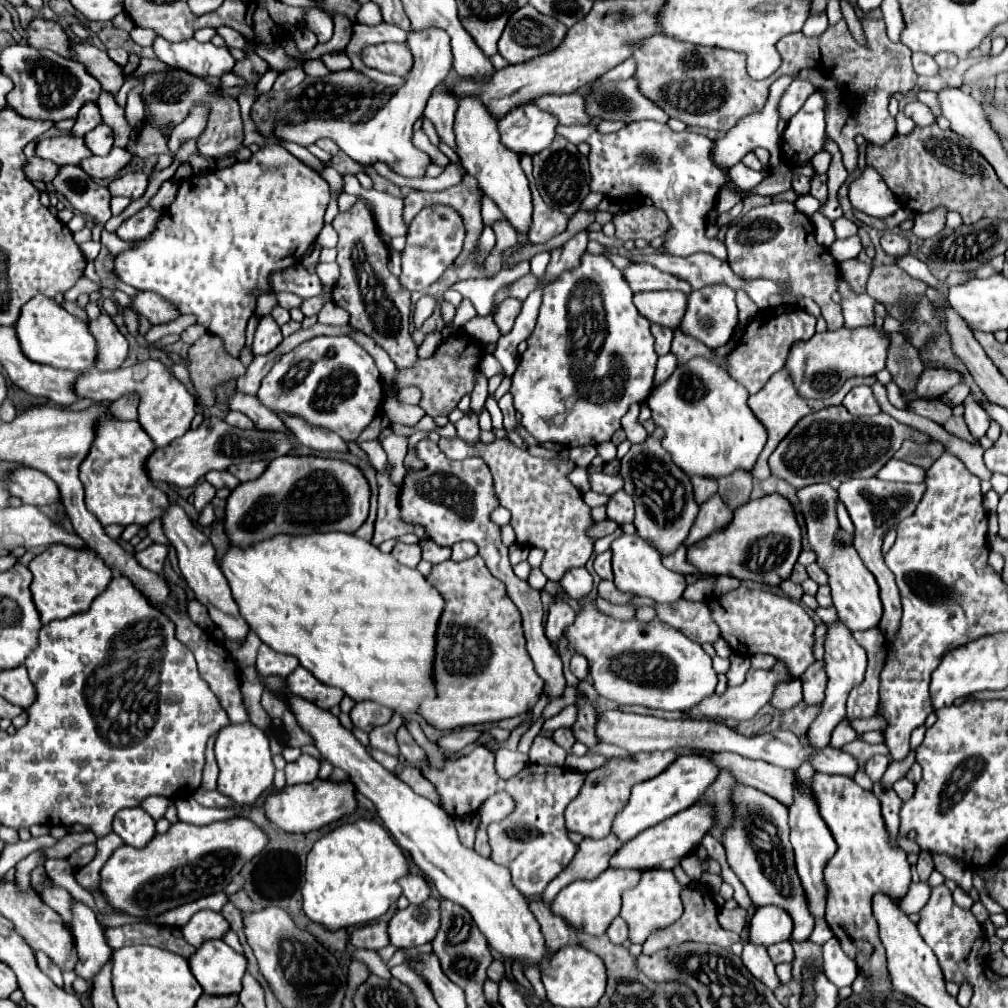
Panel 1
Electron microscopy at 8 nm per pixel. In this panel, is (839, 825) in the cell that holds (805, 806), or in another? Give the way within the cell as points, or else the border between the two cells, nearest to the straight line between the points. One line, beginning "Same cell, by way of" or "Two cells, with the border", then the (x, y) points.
Two cells, with the border (815, 773), (811, 779), (811, 793), (815, 798), (820, 816), (824, 819), (837, 844), (837, 852), (828, 860), (827, 866), (824, 868), (824, 882)

